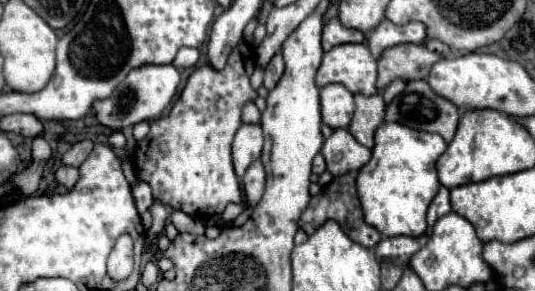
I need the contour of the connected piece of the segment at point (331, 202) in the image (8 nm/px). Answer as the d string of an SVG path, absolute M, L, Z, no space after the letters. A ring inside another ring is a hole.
M345 174L345 176L333 178L333 182L329 186L325 186L317 196L311 198L309 206L305 208L305 212L299 218L299 228L305 230L305 234L313 234L327 220L337 220L341 224L341 228L347 232L347 236L351 236L351 240L355 240L357 244L363 244L365 248L373 248L381 240L381 234L363 220L363 210L361 210L359 198L357 198L357 190L355 190L355 178L357 178L355 174Z

